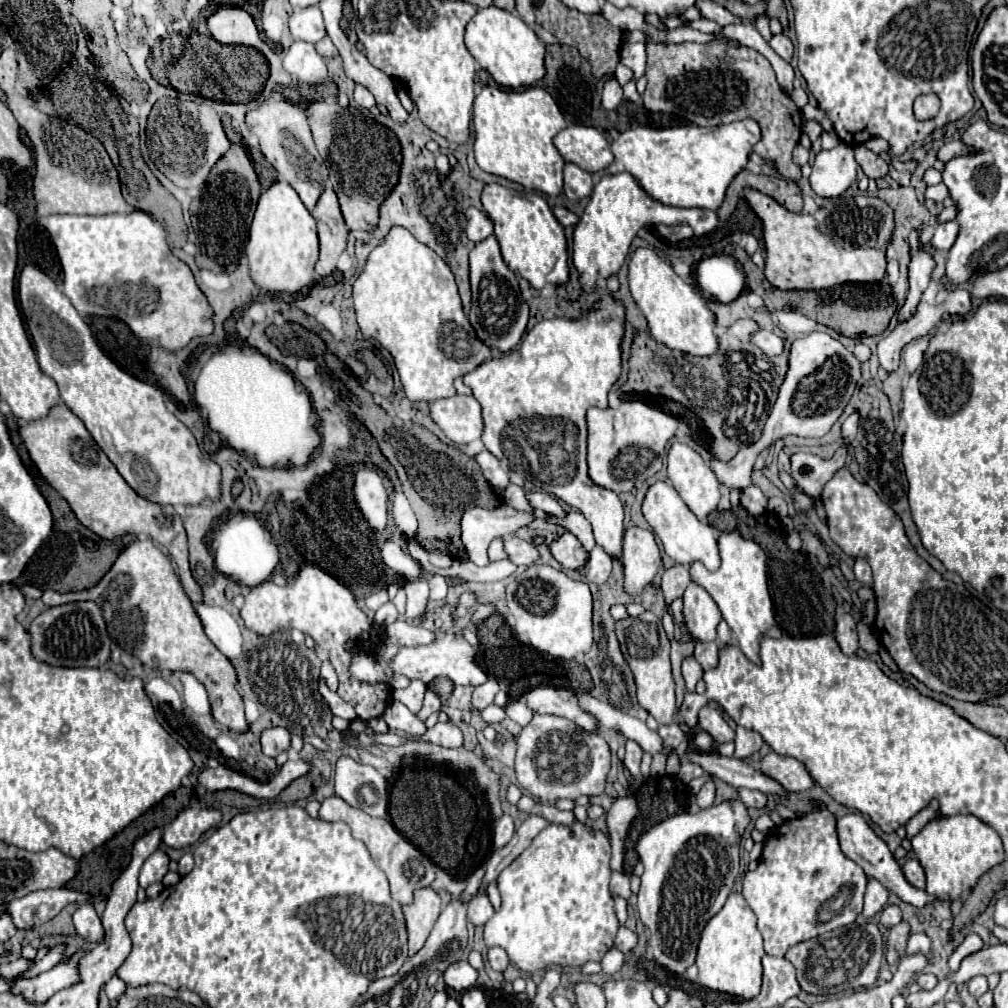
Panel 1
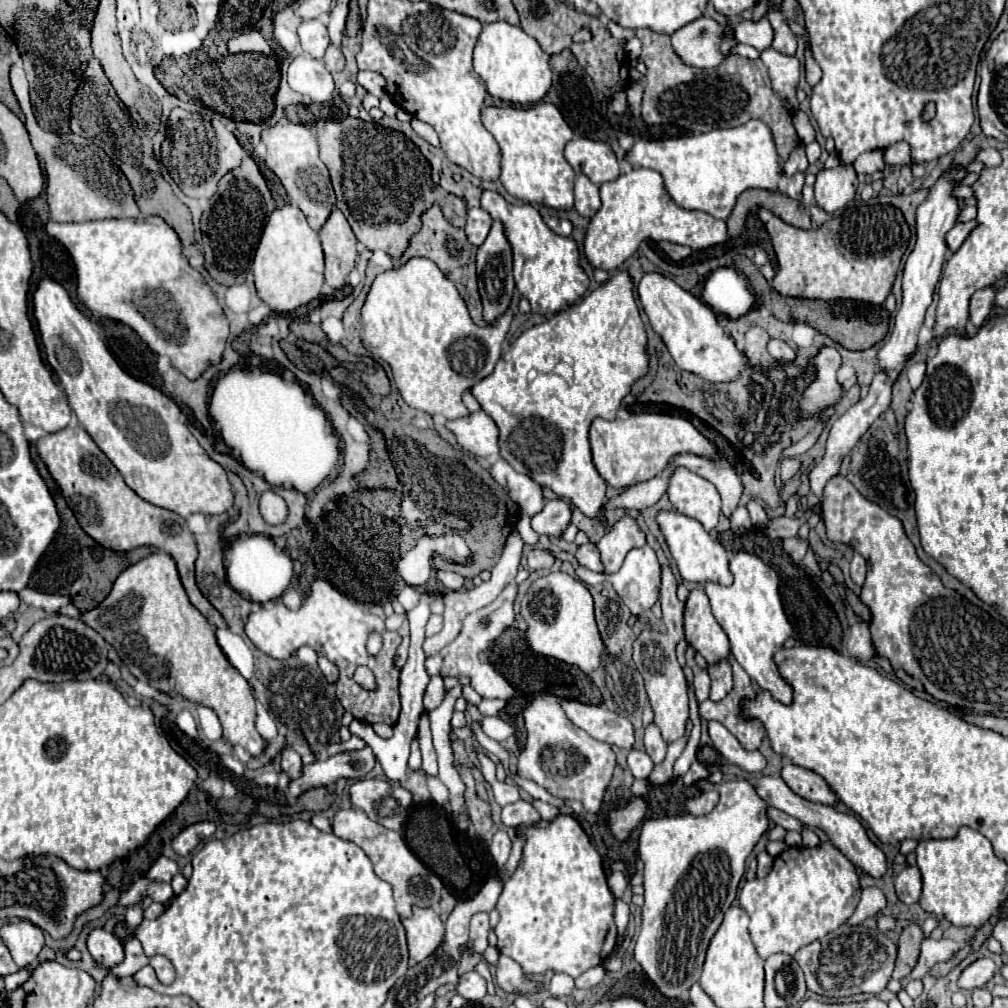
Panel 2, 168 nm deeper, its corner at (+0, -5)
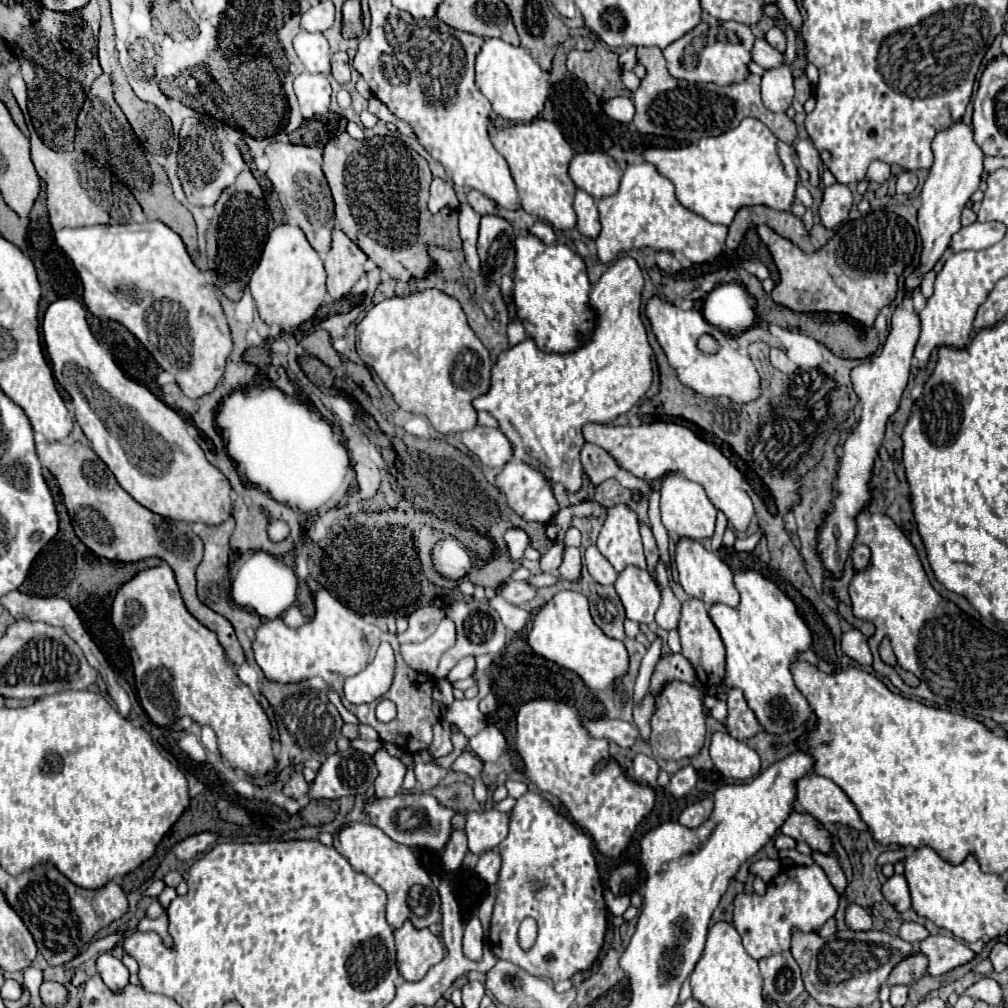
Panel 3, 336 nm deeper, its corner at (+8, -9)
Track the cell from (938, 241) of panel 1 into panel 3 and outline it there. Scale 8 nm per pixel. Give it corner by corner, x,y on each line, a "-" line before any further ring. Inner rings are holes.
973,222
959,232
953,234
951,238
951,250
961,252
961,250
983,250
993,244
997,244
1005,234
1005,224
1001,222

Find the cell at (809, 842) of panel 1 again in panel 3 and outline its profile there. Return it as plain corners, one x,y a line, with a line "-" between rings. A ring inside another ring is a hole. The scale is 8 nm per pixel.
783,864
781,872
767,882
763,896
741,892
733,900
733,924
741,934
743,946
751,958
761,960
767,954
781,954
789,950
793,930
803,934
817,932
829,918
835,916
839,908
839,892
829,882
821,866
797,866

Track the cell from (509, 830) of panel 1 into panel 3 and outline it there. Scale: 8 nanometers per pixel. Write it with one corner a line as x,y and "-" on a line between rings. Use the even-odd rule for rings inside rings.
487,850
487,854
479,856
479,862
475,866
475,872
487,882
495,884
499,878
499,868
501,868
501,854
497,850

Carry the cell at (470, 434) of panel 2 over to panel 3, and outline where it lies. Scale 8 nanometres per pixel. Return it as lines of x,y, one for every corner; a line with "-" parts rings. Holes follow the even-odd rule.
475,426
461,432
461,442
489,468
503,468
511,458
511,444
499,428

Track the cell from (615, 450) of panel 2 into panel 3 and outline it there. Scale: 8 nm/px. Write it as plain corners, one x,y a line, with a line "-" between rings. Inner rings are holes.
649,422
639,426
611,426
611,424
585,424
585,442
601,446
623,470
641,480
655,480
665,472
679,472
685,478
701,484
717,510
721,510
735,530
745,530
753,520
753,504
747,492
741,490
741,472
713,446
697,438
687,426
675,422

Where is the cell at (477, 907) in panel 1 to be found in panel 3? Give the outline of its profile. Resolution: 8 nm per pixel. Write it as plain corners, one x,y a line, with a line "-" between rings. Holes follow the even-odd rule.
471,916
463,934
463,954
471,960
479,960
483,954
483,928
477,916

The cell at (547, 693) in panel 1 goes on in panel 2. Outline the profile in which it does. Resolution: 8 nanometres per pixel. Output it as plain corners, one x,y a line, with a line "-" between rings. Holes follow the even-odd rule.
565,700
563,710
575,726
583,728
595,740
615,744
619,748
631,748
635,742
633,724
617,712
611,712
603,706
581,704
577,700

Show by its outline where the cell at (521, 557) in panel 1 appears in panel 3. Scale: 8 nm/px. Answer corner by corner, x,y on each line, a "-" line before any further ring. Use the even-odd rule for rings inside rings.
555,542
547,550
547,554
541,556
541,570
543,572
555,572
561,566
561,562
563,562
563,548
565,548
563,542

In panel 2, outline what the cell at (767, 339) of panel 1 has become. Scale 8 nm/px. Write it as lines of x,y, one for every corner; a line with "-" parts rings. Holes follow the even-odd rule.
769,340
767,348
769,348
771,356
773,356
775,360
779,360
779,362
791,362
791,360
795,360
795,356
797,356
797,352
795,352
789,344
785,344
783,340

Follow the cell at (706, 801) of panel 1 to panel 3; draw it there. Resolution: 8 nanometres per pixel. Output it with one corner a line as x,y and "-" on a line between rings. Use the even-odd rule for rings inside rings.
707,796
707,798
703,798
703,800
699,800
699,802
691,804
691,806
687,806
681,812
679,822
683,826
687,826
687,828
697,828
699,824
703,824
707,820
707,816
711,814
711,810
713,810
713,798

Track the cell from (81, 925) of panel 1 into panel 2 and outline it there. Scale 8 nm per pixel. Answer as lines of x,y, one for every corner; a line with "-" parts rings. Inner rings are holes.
93,930
87,938
87,948
91,956
109,970
115,968
119,962
123,962
125,958
123,944
107,930

